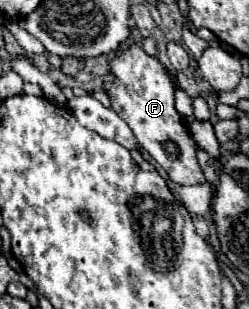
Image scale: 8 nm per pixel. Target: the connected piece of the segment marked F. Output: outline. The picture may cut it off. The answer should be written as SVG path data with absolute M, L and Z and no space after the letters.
M135 44L129 50L119 52L115 60L111 60L111 72L115 76L115 82L105 84L111 108L129 124L139 146L145 148L165 168L173 184L189 186L205 182L203 172L197 164L195 142L191 140L181 116L175 110L175 86L163 64Z

